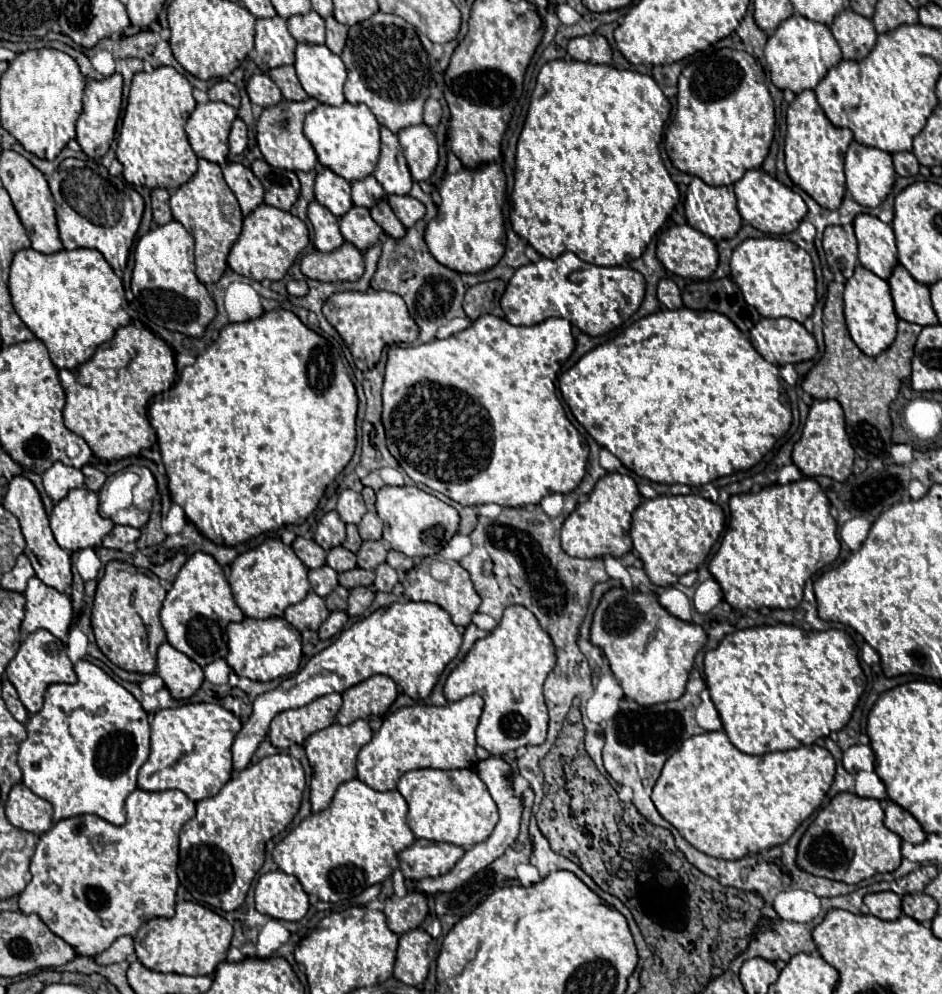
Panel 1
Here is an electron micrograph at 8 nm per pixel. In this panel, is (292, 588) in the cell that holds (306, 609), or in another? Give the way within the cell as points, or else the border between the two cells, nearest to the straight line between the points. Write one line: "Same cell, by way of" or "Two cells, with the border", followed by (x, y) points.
Two cells, with the border (284, 617), (285, 610), (289, 608), (289, 606), (293, 606), (293, 604), (298, 604), (299, 602), (301, 602), (301, 600), (304, 600), (311, 590)

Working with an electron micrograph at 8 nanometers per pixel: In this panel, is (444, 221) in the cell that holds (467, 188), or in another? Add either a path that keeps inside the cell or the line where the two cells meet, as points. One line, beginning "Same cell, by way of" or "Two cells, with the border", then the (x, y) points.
Same cell, by way of (451, 212)

